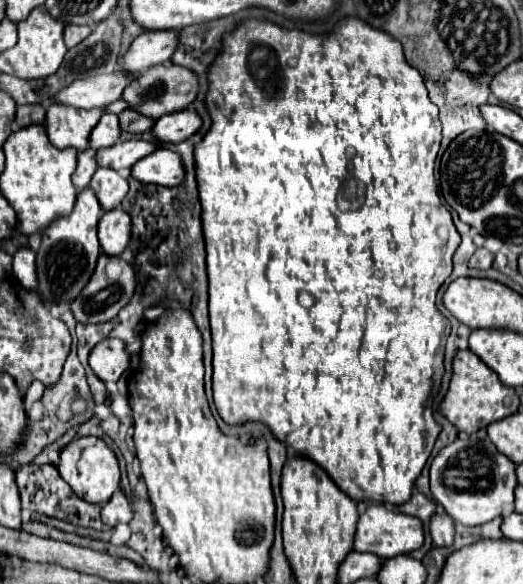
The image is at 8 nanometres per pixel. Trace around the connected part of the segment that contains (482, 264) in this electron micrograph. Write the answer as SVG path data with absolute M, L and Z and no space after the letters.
M478 248L468 264L470 264L470 268L476 268L476 270L488 270L492 266L492 262L494 262L494 254L488 252L486 248Z

